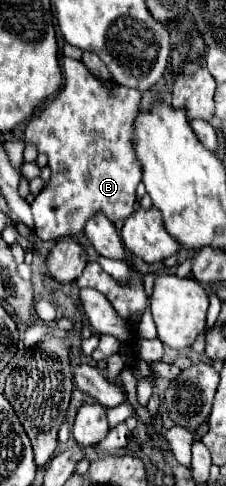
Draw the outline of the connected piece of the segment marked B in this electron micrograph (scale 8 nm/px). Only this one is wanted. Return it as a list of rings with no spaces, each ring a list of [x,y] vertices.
[[[63,58],[63,88],[59,90],[59,94],[53,98],[51,104],[47,104],[33,120],[29,120],[27,128],[25,128],[25,142],[33,142],[37,146],[39,152],[47,154],[49,156],[49,168],[51,168],[51,178],[49,178],[49,184],[45,186],[45,190],[33,200],[31,204],[31,210],[33,210],[33,220],[35,220],[35,234],[41,238],[41,240],[59,240],[67,234],[79,234],[85,226],[85,222],[97,212],[105,212],[105,216],[111,220],[111,222],[117,222],[117,220],[125,220],[129,216],[129,212],[133,212],[133,204],[135,204],[135,190],[137,190],[137,184],[141,182],[141,164],[137,164],[137,156],[133,156],[133,120],[137,118],[137,106],[141,102],[141,92],[135,90],[135,88],[127,88],[127,86],[115,86],[115,90],[107,90],[89,70],[87,66],[81,62],[81,60],[73,60],[73,58]]]

